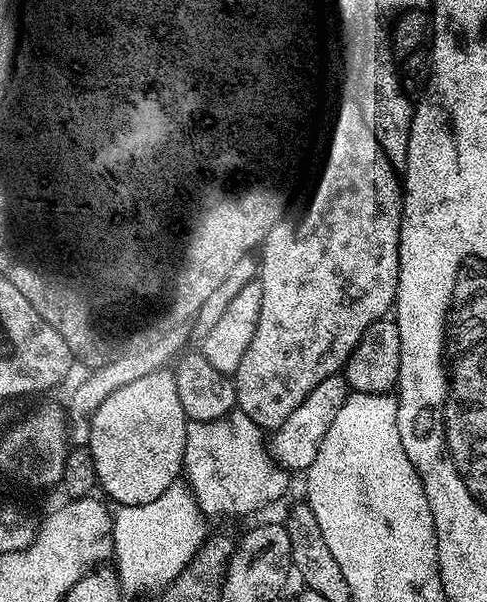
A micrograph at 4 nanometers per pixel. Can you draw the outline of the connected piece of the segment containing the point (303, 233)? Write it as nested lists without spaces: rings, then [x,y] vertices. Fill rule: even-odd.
[[[349,96],[341,102],[341,107],[336,107],[333,122],[333,135],[329,138],[329,151],[325,154],[325,167],[321,170],[321,179],[313,190],[313,199],[309,207],[298,218],[282,217],[267,232],[264,242],[259,247],[259,281],[263,288],[263,304],[259,308],[259,324],[255,328],[255,336],[251,336],[251,344],[247,352],[243,352],[243,360],[239,360],[239,368],[233,378],[233,386],[237,389],[236,409],[245,413],[260,426],[262,431],[272,432],[283,424],[287,418],[303,402],[307,392],[319,380],[327,380],[327,376],[341,374],[346,359],[359,342],[365,329],[372,322],[386,317],[394,309],[397,297],[397,272],[399,270],[399,228],[401,227],[401,199],[403,186],[399,181],[399,174],[395,171],[394,163],[389,161],[387,155],[381,150],[381,145],[375,140],[375,132],[367,128],[367,120],[363,120],[361,105],[356,97]]]

